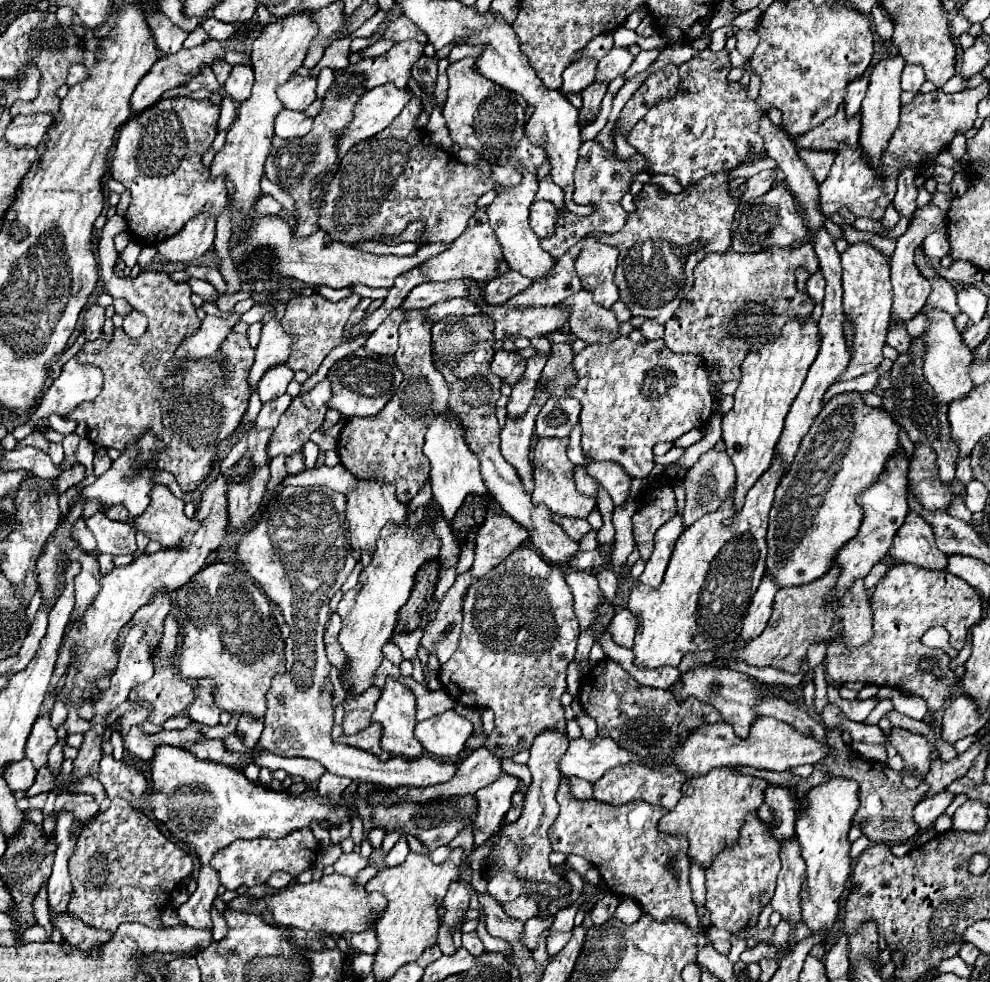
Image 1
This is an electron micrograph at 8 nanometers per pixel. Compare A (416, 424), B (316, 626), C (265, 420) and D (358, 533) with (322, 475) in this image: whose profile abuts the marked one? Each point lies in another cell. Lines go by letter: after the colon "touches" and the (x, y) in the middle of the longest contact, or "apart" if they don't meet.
A: touches (347, 470)
B: touches (314, 486)
C: apart
D: touches (352, 486)

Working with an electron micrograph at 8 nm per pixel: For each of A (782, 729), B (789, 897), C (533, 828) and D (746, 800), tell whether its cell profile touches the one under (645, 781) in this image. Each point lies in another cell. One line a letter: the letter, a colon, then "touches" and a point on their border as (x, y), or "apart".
A: touches (683, 772)
B: apart
C: apart
D: touches (681, 796)

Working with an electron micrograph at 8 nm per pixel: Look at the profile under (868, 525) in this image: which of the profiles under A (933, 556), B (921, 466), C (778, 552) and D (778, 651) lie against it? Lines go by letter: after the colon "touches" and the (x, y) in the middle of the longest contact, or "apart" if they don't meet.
A: touches (897, 531)
B: touches (907, 476)
C: touches (875, 479)
D: touches (837, 579)

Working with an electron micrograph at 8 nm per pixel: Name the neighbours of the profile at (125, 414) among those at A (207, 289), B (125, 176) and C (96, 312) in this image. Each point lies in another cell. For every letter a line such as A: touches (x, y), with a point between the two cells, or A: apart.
A: touches (189, 287)
B: touches (126, 223)
C: touches (95, 339)

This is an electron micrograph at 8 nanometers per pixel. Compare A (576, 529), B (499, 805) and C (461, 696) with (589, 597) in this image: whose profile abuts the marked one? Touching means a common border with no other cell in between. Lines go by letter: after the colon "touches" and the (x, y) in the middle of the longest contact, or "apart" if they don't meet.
A: apart
B: apart
C: touches (572, 600)

